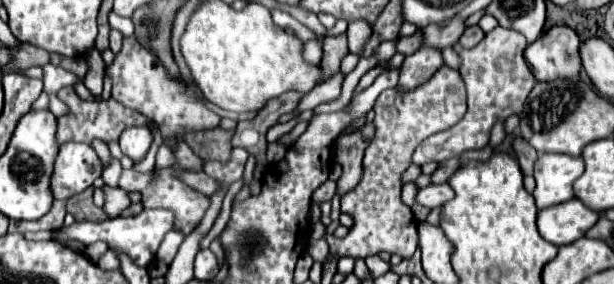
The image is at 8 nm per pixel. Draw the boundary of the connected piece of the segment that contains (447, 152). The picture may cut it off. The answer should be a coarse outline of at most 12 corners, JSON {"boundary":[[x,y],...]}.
{"boundary":[[497,26],[461,56],[467,114],[413,162],[485,148],[535,86],[525,36]]}

